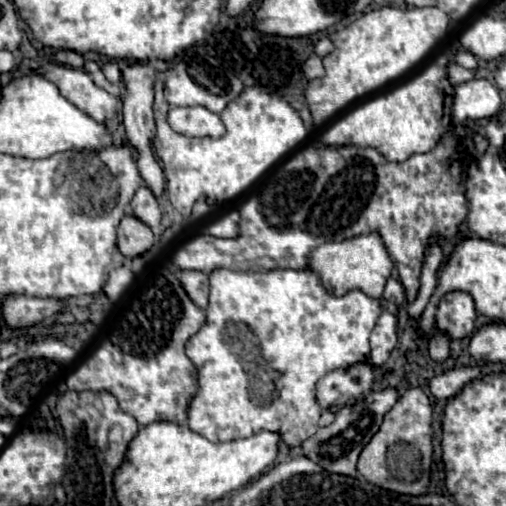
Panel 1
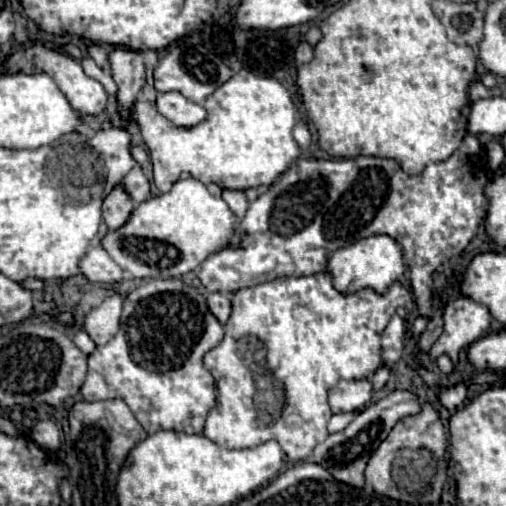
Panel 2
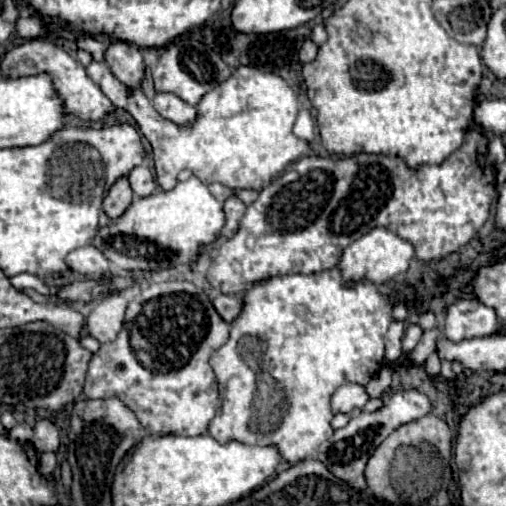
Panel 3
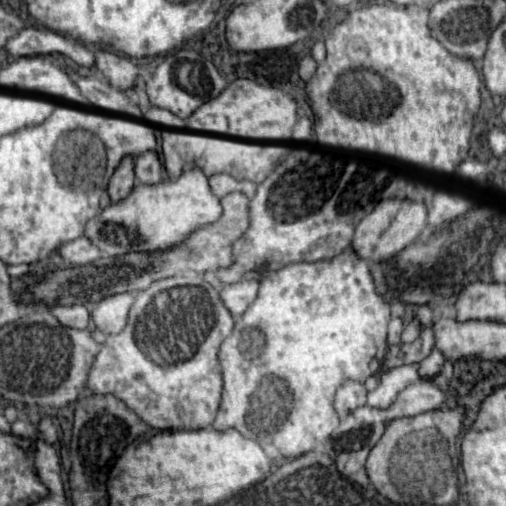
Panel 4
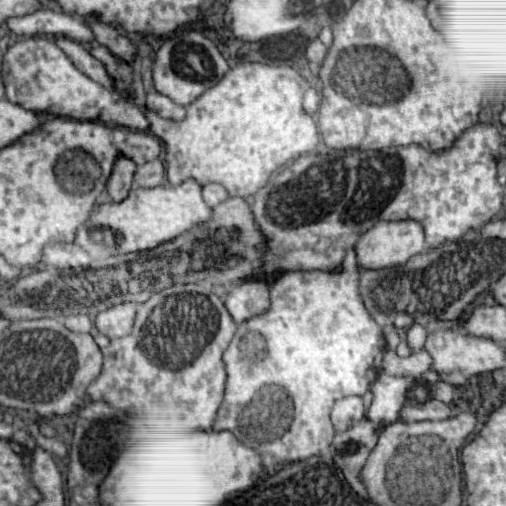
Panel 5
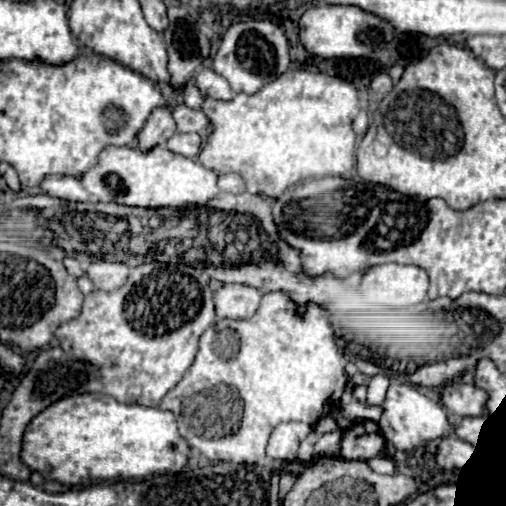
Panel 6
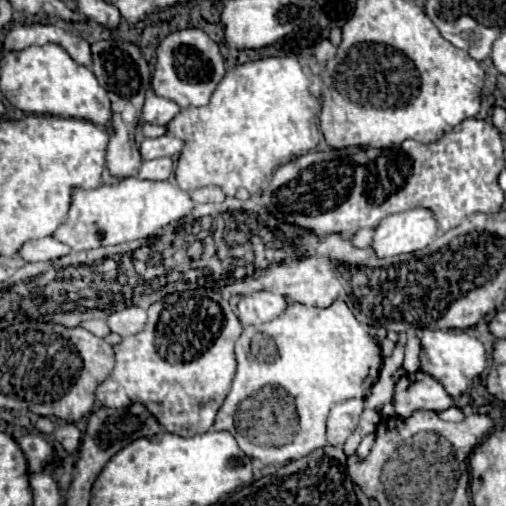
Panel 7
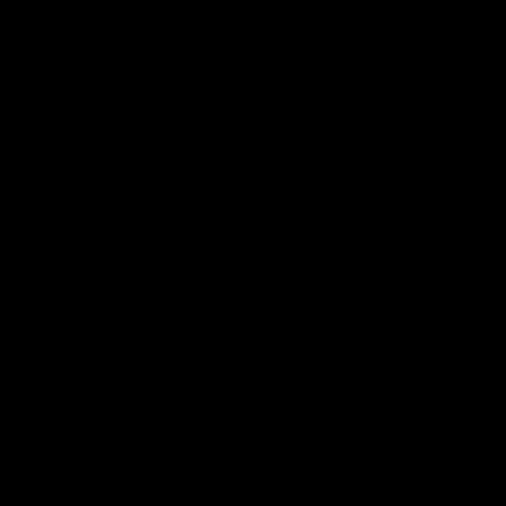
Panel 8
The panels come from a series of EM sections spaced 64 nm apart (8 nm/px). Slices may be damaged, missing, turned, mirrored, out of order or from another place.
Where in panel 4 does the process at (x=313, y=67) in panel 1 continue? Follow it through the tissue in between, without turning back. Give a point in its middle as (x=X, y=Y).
(x=307, y=68)

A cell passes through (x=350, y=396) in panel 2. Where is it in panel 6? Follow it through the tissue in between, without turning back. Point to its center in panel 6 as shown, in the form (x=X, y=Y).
(x=284, y=440)

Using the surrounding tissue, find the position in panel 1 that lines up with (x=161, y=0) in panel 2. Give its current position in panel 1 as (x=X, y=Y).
(x=167, y=7)

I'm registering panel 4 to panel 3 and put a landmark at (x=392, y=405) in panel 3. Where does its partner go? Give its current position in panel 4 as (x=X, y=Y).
(x=394, y=396)

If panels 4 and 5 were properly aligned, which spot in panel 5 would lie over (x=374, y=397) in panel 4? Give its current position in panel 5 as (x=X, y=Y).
(x=372, y=405)

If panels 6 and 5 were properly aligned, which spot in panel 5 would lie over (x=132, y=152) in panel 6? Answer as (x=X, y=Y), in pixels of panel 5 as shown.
(x=106, y=196)

